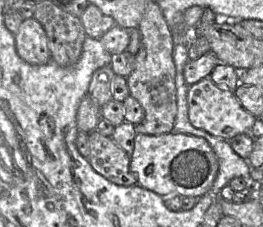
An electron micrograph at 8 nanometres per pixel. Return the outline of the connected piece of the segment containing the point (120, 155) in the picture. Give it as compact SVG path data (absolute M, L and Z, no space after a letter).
M94 130L89 133L89 147L87 160L98 174L117 185L137 184L137 178L130 170L130 156L111 137Z

